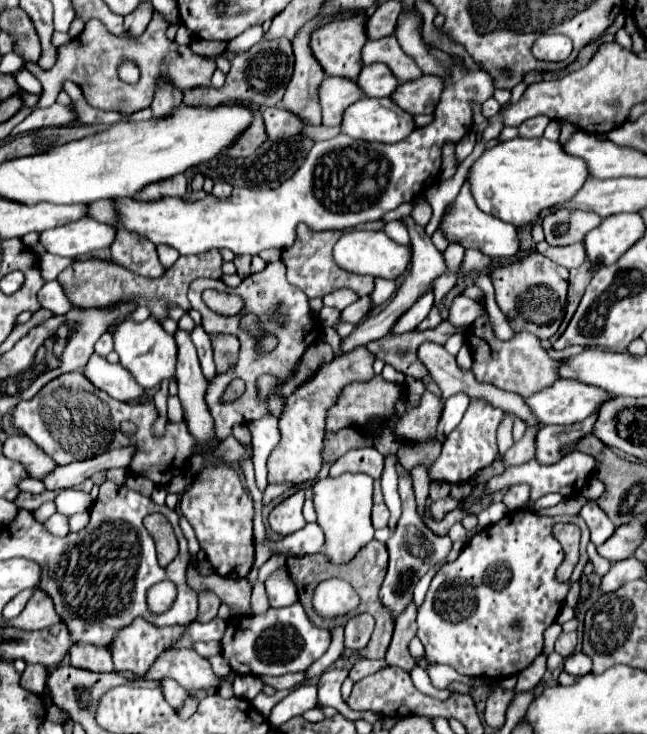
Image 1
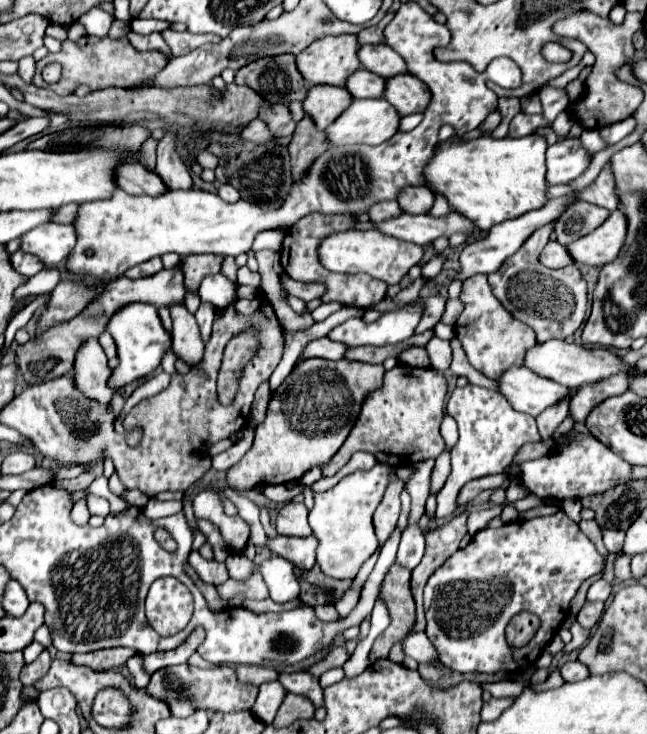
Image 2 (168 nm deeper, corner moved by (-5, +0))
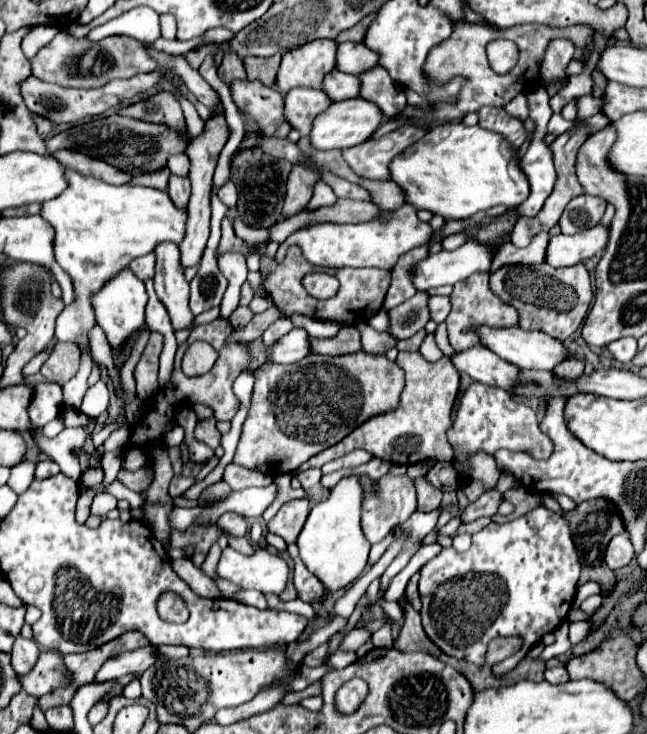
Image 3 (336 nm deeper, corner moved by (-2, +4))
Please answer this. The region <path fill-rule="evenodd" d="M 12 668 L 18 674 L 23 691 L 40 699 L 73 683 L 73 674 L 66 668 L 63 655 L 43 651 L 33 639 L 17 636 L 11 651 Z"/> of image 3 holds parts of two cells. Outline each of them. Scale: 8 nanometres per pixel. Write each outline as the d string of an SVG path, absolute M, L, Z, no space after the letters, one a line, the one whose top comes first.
M21 635L17 636L11 651L12 668L18 676L24 676L38 663L41 647L33 639L28 640Z
M41 651L38 663L24 676L19 676L23 691L40 699L59 688L68 688L73 683L73 674L66 668L63 655L55 651Z

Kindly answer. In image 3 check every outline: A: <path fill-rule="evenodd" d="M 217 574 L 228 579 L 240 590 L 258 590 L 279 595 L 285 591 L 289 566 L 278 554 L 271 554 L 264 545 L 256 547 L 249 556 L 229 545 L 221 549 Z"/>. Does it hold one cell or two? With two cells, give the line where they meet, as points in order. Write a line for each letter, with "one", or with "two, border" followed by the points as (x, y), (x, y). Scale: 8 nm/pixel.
A: one

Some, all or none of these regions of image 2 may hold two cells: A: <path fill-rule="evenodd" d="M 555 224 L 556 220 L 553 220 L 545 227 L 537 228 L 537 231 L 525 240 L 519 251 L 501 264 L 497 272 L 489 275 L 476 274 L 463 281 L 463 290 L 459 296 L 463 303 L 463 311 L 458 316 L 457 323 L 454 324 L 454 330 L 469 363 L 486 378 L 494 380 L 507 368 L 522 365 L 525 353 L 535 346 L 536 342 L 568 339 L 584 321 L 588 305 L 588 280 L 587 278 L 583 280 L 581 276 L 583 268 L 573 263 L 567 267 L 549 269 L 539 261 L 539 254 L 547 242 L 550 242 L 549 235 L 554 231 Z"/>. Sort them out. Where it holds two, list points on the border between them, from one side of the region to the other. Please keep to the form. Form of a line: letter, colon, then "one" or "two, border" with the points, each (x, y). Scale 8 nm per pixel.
A: two, border (488, 275), (487, 282), (494, 297), (513, 316), (526, 323), (534, 331), (537, 341)

